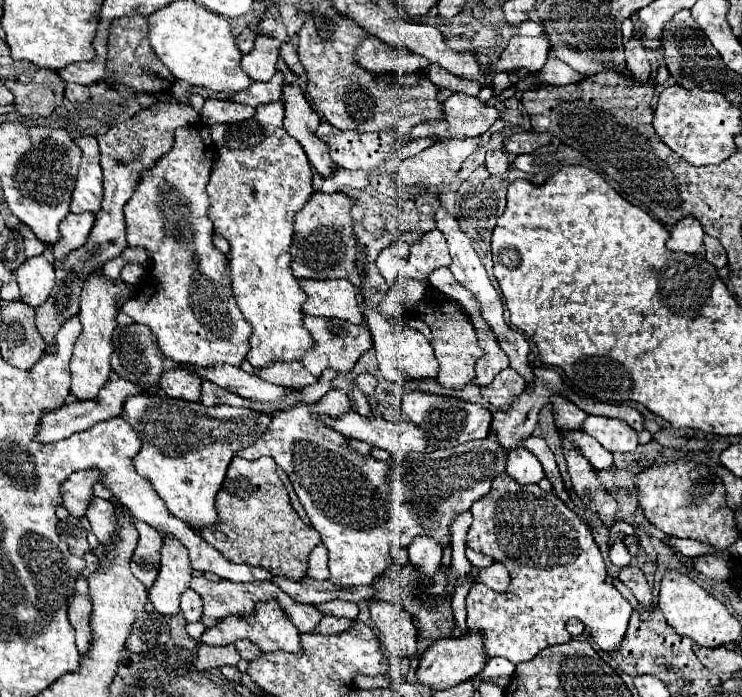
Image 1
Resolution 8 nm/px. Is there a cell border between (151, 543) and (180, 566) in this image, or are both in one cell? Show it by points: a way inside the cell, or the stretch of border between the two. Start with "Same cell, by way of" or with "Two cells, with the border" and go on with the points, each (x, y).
Two cells, with the border (148, 589), (150, 589), (154, 585), (154, 582), (158, 577), (158, 572), (160, 571), (160, 550), (162, 549), (163, 544), (162, 534)

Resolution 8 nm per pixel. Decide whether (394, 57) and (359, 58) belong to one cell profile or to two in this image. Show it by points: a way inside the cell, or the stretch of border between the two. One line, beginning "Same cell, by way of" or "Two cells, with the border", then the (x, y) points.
Same cell, by way of (376, 60)

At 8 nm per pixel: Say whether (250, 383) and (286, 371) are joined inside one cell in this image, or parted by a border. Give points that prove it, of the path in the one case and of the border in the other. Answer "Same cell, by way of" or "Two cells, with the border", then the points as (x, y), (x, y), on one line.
Two cells, with the border (257, 373), (257, 375), (262, 380), (265, 380), (266, 382), (271, 382), (272, 384), (277, 384), (278, 386), (289, 388), (292, 390), (292, 392)

